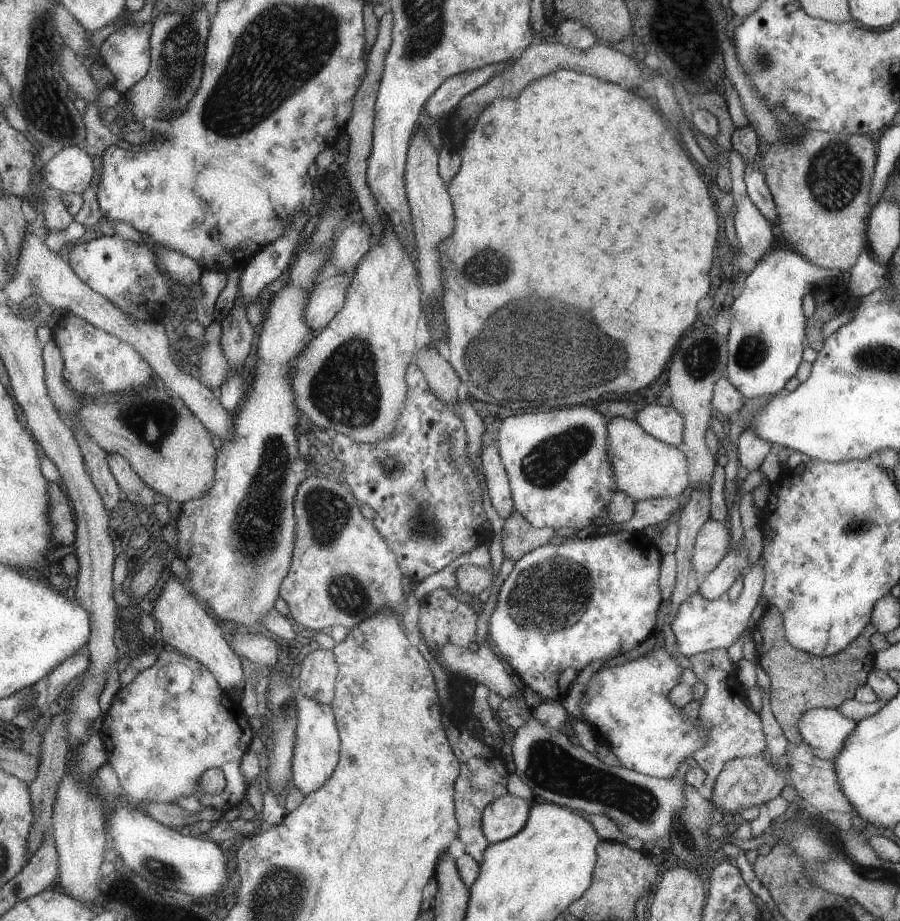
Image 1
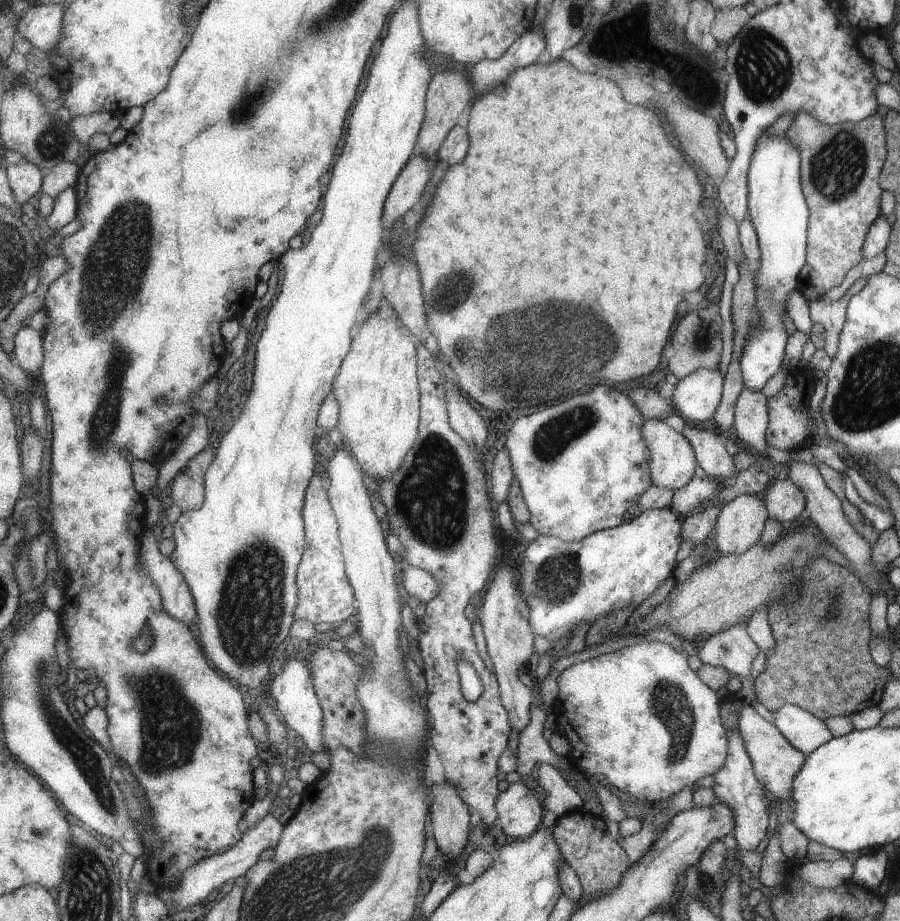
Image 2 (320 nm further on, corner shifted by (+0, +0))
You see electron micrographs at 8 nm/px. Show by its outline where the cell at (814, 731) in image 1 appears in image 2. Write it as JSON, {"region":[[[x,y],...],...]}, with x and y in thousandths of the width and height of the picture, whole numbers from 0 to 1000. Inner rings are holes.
{"region":[[[871,764],[859,777],[858,786],[894,821],[924,800],[913,782],[887,767]]]}

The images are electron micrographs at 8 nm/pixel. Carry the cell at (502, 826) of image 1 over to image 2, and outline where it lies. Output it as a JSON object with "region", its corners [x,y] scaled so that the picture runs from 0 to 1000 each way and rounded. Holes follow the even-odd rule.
{"region":[[[582,848],[566,850],[549,873],[551,893],[559,903],[557,911],[569,912],[590,906],[601,894],[606,882],[599,860]]]}

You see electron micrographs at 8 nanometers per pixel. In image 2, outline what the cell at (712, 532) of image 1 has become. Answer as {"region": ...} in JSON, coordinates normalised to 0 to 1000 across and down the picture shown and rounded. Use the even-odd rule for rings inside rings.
{"region":[[[820,536],[800,552],[790,580],[799,599],[823,602],[842,588],[853,554],[839,536]]]}

